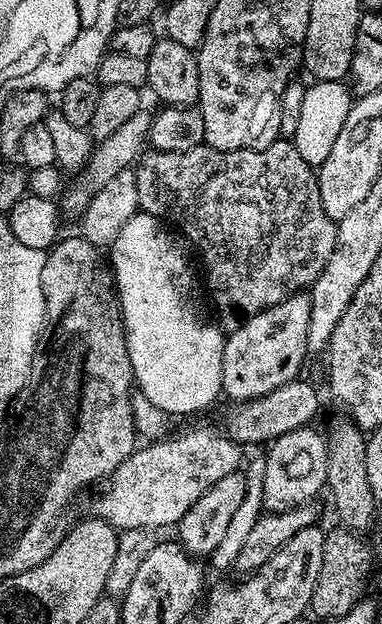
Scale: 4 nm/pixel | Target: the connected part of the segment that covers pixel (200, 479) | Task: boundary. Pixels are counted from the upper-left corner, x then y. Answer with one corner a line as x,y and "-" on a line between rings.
191,429
188,433
183,433
180,437
172,436
154,443
144,444
136,448
121,467
106,482
103,494
99,497
98,516
103,517
117,531
124,529
149,529
159,531
162,525
178,526
179,520
217,483
217,479
225,479
225,475
236,472
240,468
239,452
240,446
227,436
226,432
215,429

